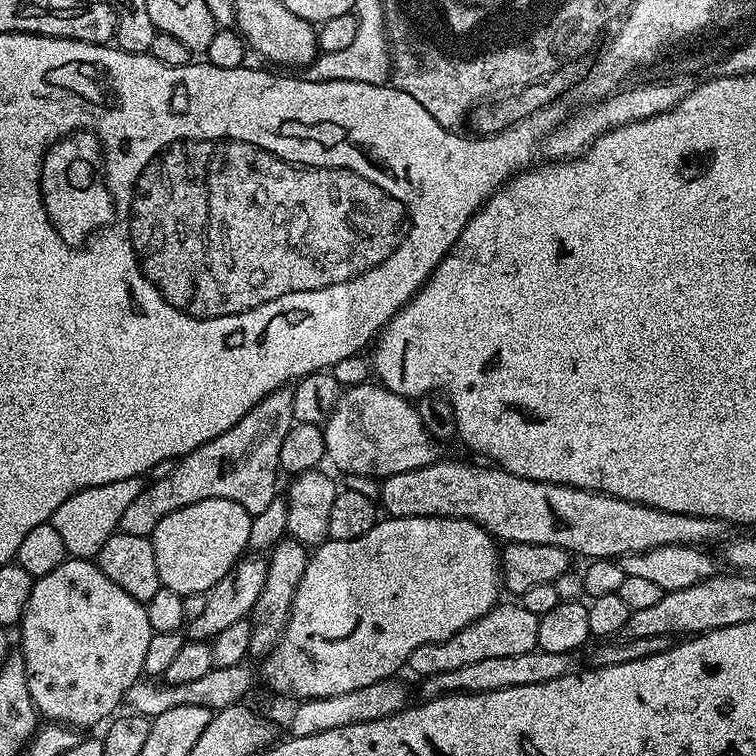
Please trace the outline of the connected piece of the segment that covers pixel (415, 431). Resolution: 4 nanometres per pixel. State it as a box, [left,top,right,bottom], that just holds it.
[322,383,437,478]

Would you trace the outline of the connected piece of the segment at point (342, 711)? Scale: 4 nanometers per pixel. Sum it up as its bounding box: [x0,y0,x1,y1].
[288,678,409,738]

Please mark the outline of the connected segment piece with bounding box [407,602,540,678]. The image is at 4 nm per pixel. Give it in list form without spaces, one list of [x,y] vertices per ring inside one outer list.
[[[518,602],[497,603],[496,607],[482,614],[482,618],[458,630],[458,634],[433,644],[418,646],[418,650],[410,654],[407,667],[413,668],[420,678],[427,678],[434,674],[442,674],[446,670],[458,670],[458,666],[467,666],[469,662],[478,662],[482,658],[507,658],[510,654],[537,651],[539,621],[538,616],[530,614],[530,610],[526,610]]]

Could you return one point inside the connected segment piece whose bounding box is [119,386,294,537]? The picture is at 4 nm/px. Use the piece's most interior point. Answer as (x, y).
(240, 465)

